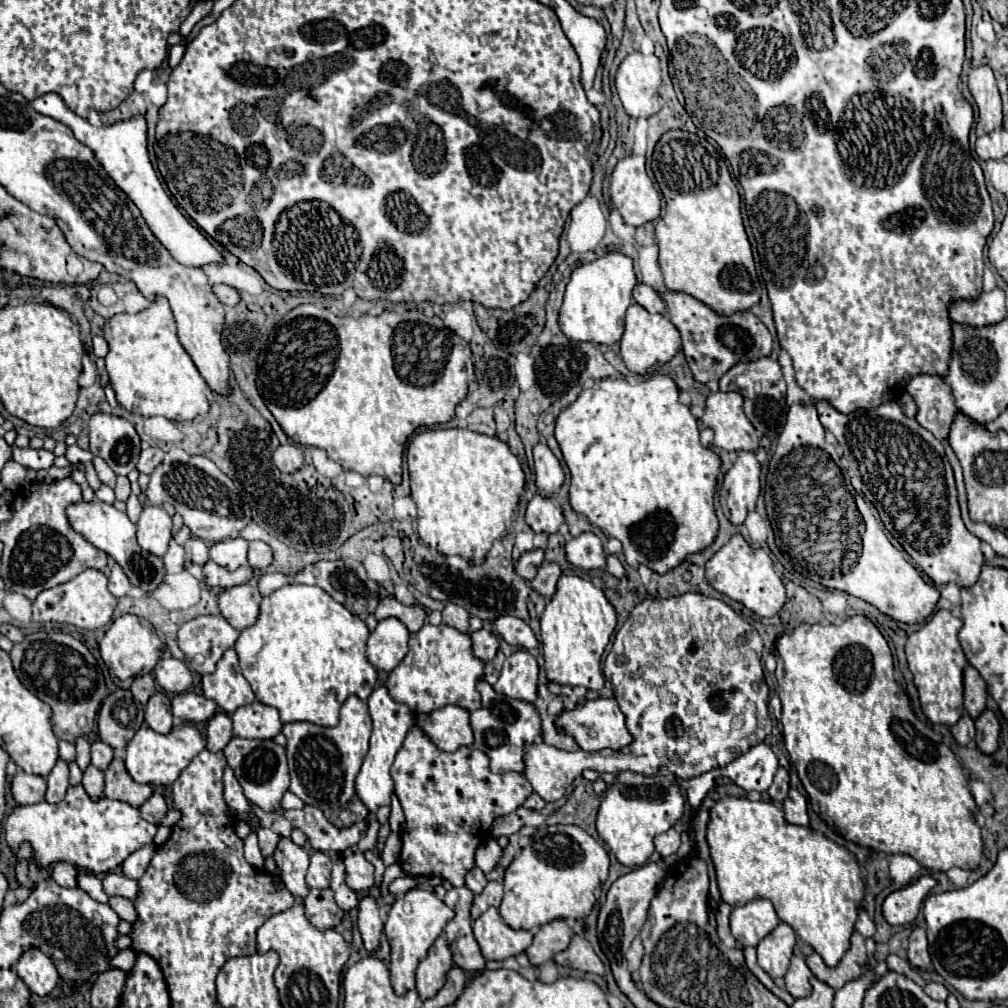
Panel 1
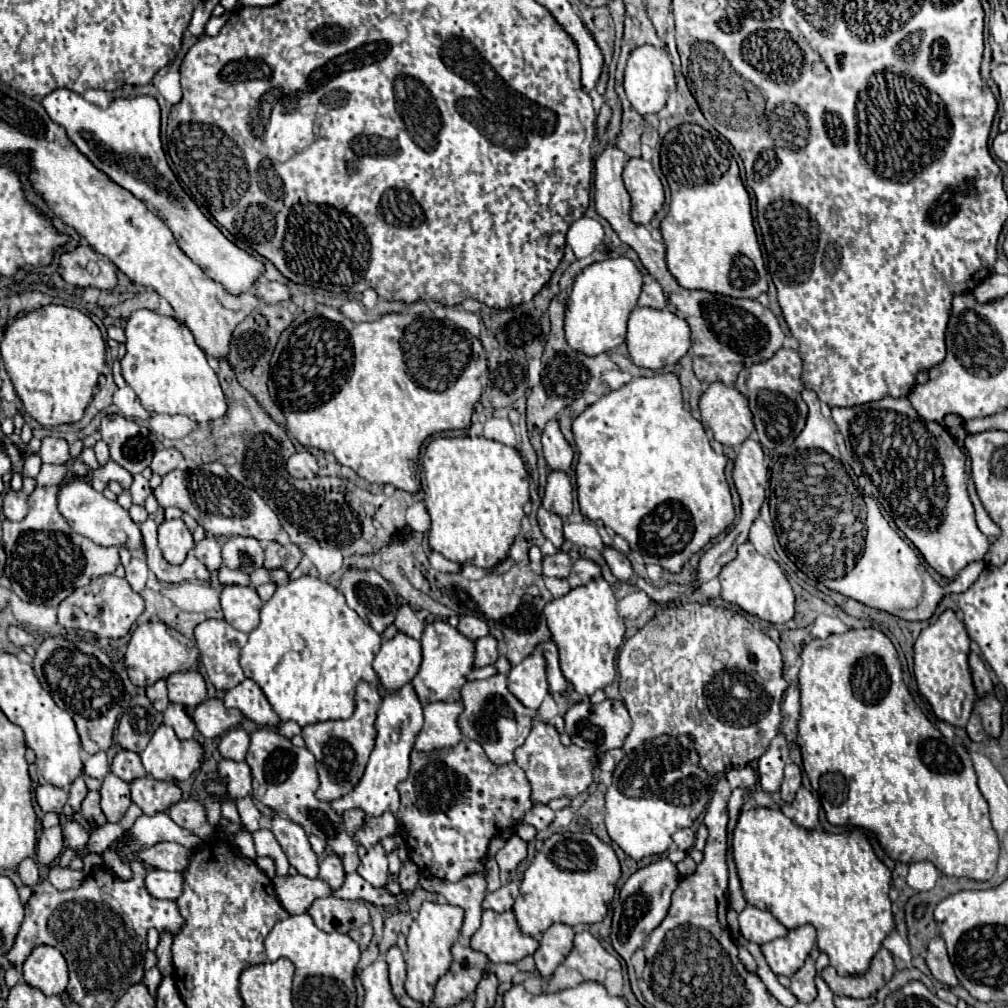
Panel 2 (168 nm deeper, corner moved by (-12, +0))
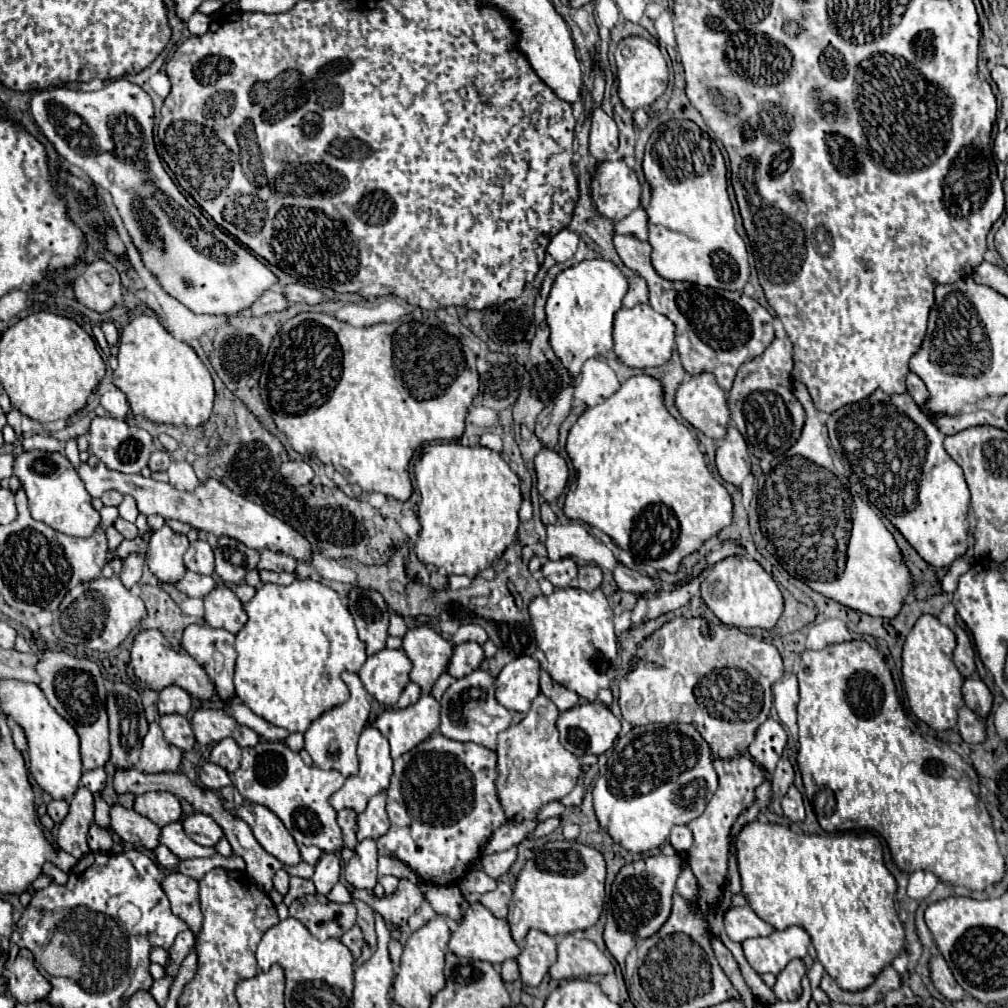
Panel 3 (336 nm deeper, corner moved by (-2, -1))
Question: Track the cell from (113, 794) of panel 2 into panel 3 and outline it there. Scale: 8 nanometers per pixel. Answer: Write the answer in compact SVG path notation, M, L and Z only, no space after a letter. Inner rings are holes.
M120 803L110 807L110 831L114 831L122 841L142 845L146 849L154 849L160 843L160 827L136 811L124 809Z

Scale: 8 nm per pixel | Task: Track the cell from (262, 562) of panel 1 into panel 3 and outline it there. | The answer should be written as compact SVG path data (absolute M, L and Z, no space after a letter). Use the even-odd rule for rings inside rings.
M264 549L260 553L260 563L258 563L258 569L268 569L268 571L288 571L288 573L294 573L296 569L296 563L294 557L286 557L286 553L274 553L270 549Z

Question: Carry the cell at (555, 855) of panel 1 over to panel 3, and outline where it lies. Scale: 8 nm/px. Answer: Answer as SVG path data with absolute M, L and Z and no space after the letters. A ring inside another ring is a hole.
M548 841L534 847L534 857L520 871L510 901L508 923L514 941L520 945L530 929L548 935L566 935L592 927L604 905L606 861L602 853L576 841Z

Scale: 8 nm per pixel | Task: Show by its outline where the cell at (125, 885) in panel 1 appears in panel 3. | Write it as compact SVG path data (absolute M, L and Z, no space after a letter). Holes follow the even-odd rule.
M174 871L162 879L162 889L166 889L166 895L172 903L172 913L182 917L192 929L192 933L198 933L202 925L202 913L198 903L198 881Z

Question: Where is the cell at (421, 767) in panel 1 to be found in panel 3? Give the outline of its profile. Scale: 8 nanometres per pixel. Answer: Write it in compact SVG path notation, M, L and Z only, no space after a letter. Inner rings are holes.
M434 733L412 751L394 759L394 773L386 791L390 831L378 839L378 853L402 859L426 883L458 883L472 869L472 863L480 855L482 843L508 821L494 785L498 777L496 761L498 759L494 751L488 751L476 743L460 743L448 739L442 733Z

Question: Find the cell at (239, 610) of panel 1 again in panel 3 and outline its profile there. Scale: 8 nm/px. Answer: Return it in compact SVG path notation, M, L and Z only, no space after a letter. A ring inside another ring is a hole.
M228 587L212 589L204 597L204 607L206 607L206 613L204 613L206 623L216 629L226 629L230 633L238 633L248 621L242 601Z

